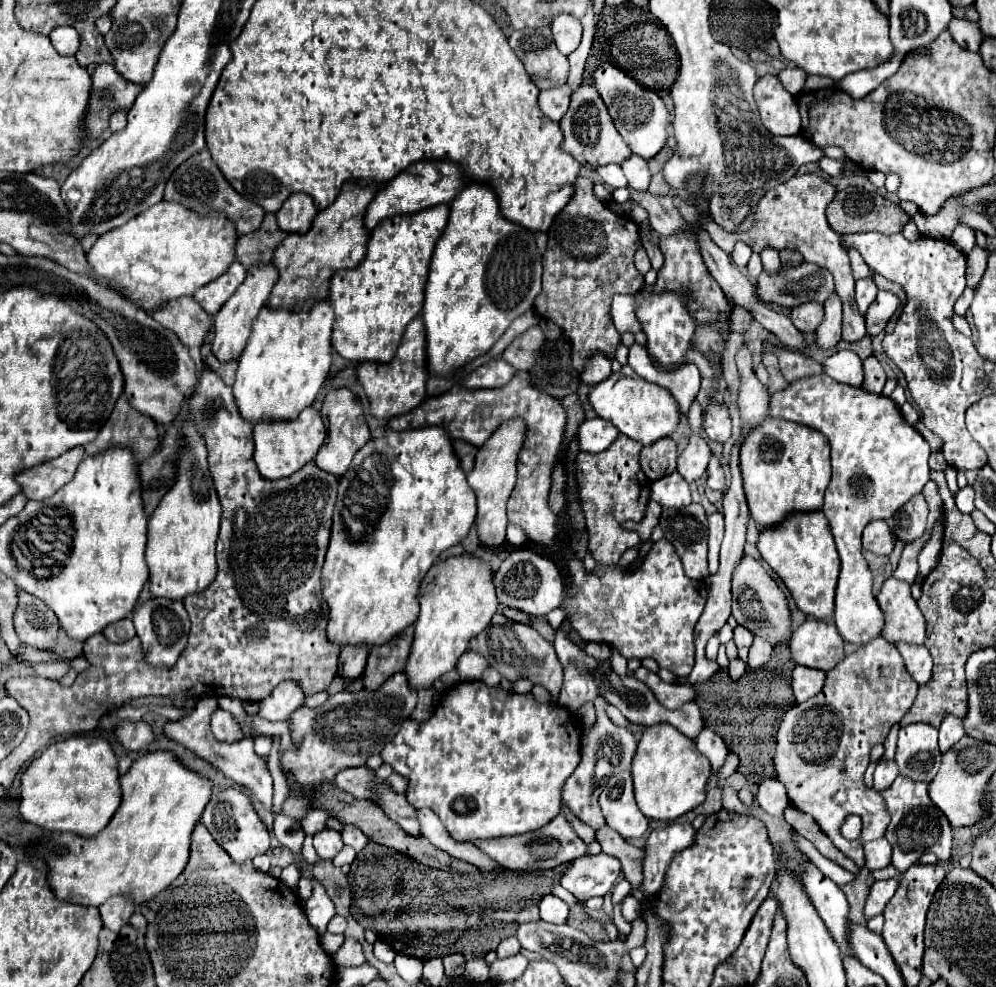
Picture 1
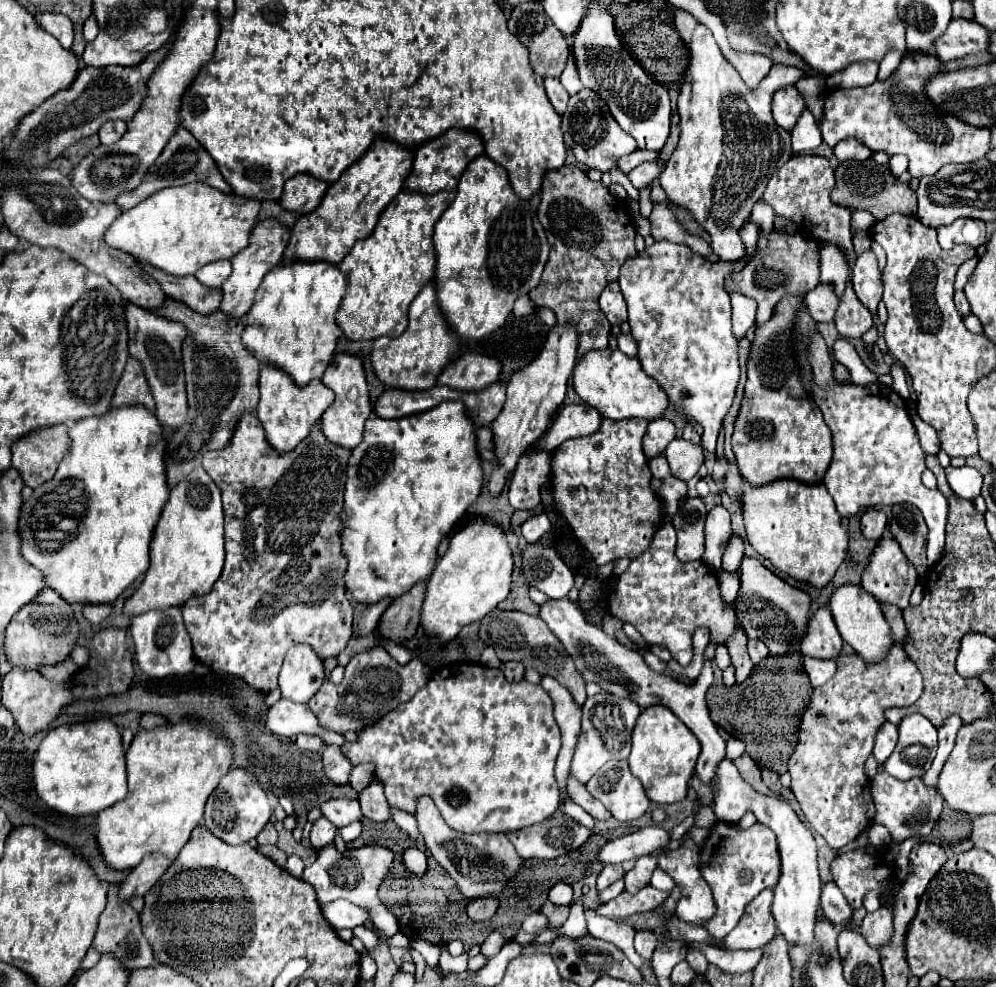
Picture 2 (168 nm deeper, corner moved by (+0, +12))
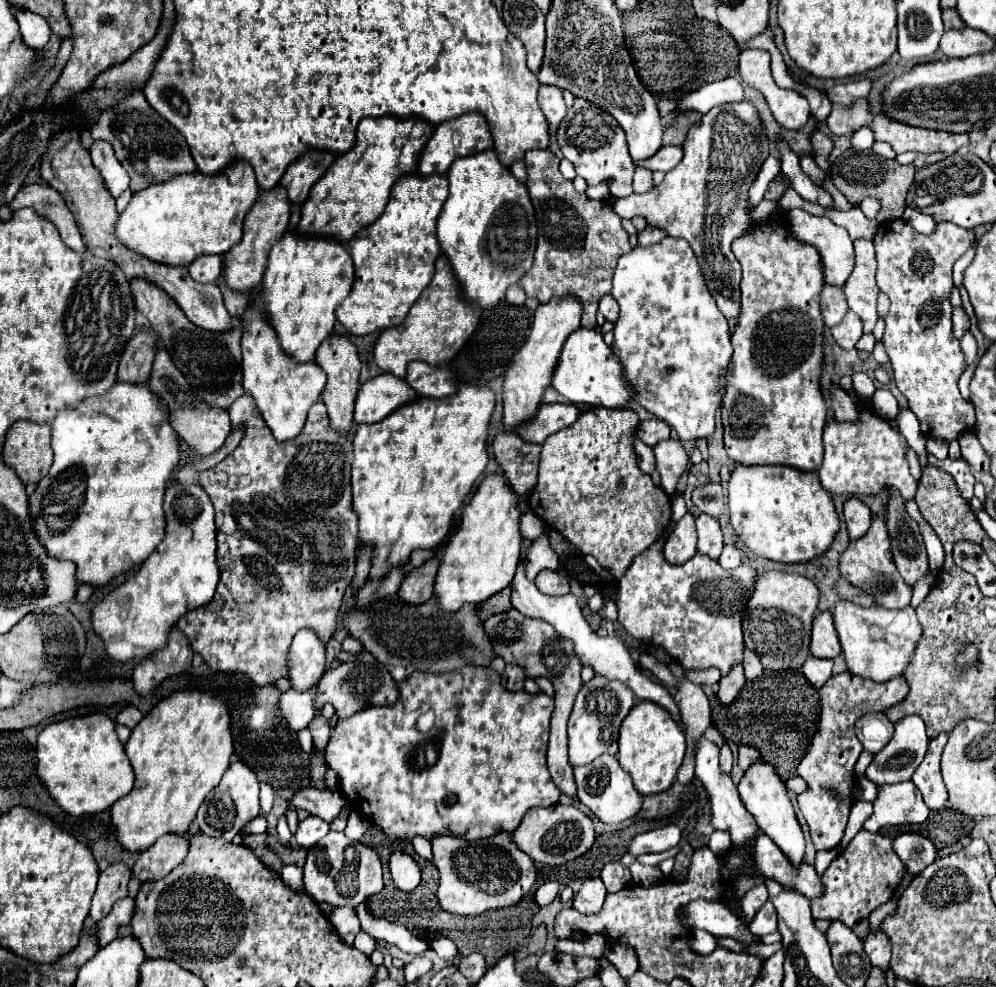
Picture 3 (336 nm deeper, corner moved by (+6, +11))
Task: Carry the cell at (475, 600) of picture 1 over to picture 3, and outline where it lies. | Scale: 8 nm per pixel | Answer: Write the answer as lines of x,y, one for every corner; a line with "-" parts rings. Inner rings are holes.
502,474
486,476
464,508
460,530
450,538
436,576
434,594
446,612
456,612
466,602
478,606
512,582
522,550
520,516
518,494
508,480

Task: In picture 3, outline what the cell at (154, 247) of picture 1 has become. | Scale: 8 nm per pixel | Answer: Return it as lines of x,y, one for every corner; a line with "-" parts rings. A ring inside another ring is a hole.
236,160
236,164
228,164
222,172
216,174
178,174
160,184
152,184
140,192
136,192
128,204
128,208
120,214
116,224
116,236
124,240
124,244
150,260
164,260
164,264
180,264
188,266
196,256
202,254
226,254
234,244
242,238
244,218
250,206
258,198
256,176
248,162

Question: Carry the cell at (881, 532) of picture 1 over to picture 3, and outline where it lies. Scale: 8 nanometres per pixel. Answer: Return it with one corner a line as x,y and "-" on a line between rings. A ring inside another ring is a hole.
848,498
844,502
844,522
846,522
846,528
848,528
850,540
858,540
870,528
872,512
858,498

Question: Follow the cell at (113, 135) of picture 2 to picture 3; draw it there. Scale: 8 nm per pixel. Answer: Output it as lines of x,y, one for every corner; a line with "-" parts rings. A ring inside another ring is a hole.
94,142
90,148
90,154
92,154
94,168
100,172
100,178
104,182
106,190
114,198
118,198
130,186
130,178
124,172
122,164
118,164
118,160
112,152
112,146
108,142

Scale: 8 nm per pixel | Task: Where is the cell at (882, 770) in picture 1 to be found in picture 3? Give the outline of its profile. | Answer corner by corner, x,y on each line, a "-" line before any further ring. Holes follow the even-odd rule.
868,712
856,720
856,736
870,754
880,752
894,736
894,724
884,712

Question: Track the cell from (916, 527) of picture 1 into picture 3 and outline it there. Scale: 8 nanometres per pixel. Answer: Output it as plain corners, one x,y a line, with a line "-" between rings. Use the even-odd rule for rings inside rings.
890,488
886,526
898,572
908,586
914,586
922,576
928,574
928,556
918,524
908,516
904,498
896,488

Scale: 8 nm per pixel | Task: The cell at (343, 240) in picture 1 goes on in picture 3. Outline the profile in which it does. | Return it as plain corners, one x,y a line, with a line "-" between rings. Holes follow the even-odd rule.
382,116
360,120
354,148
336,156
332,166
314,184
308,200
304,202
298,232
348,242
384,212
392,184
400,176
418,170
420,154
432,132
434,126
416,116

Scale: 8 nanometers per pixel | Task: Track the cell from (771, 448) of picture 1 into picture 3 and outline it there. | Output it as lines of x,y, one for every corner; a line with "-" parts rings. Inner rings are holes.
786,212
754,222
732,242
732,252
742,266
740,314
732,340
732,360
726,370
726,392
722,398
724,446
734,462
784,464
798,470
818,470
822,464
822,432
826,426
826,402
820,390
824,368
824,330
820,312
820,292
824,288
822,260
812,244
798,240
788,226

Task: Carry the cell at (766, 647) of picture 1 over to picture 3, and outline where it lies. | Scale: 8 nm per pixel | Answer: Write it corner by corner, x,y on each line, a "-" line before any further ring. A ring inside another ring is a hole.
746,650
746,652
744,652
742,666
744,666
744,674
746,674
746,680
748,680
748,682
750,682
750,680
756,680
756,678
764,672
758,656
756,656
752,650

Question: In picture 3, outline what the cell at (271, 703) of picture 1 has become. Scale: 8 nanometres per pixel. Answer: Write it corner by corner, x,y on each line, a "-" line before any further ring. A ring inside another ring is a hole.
302,628
294,636
288,654
288,666
294,688
310,688
322,678
326,668
326,646
312,628

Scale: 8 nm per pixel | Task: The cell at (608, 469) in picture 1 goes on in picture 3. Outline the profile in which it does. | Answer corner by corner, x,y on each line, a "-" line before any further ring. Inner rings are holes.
600,406
582,412
574,424
548,436
548,440
542,444
538,482
528,494
528,506
540,520
544,520
552,530
560,532
582,552
592,554
616,580
624,576
638,554
642,554
664,534
672,518
668,494
662,488
656,488
652,478
638,470
632,448
632,432
636,430
638,422
638,414
628,408
610,410

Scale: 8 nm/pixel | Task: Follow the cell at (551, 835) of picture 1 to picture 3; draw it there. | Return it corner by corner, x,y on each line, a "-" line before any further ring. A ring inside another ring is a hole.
554,804
550,808
528,810
520,826
512,832
512,838
516,846
522,852
526,852
534,862
546,864
546,866
560,866
586,854
596,840
596,832
594,832
592,818
580,812
576,806

